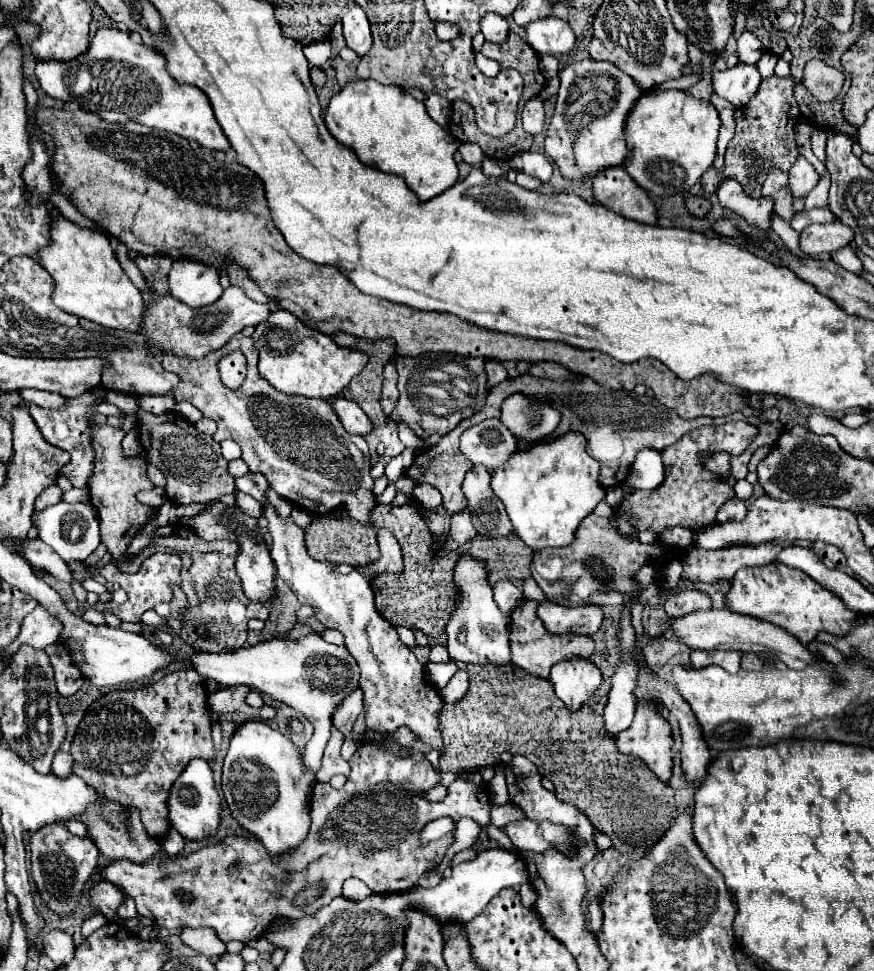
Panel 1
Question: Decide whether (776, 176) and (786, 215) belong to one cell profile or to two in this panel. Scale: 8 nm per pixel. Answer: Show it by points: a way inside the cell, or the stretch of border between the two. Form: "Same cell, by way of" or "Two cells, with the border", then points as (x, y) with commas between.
Same cell, by way of (776, 194)

